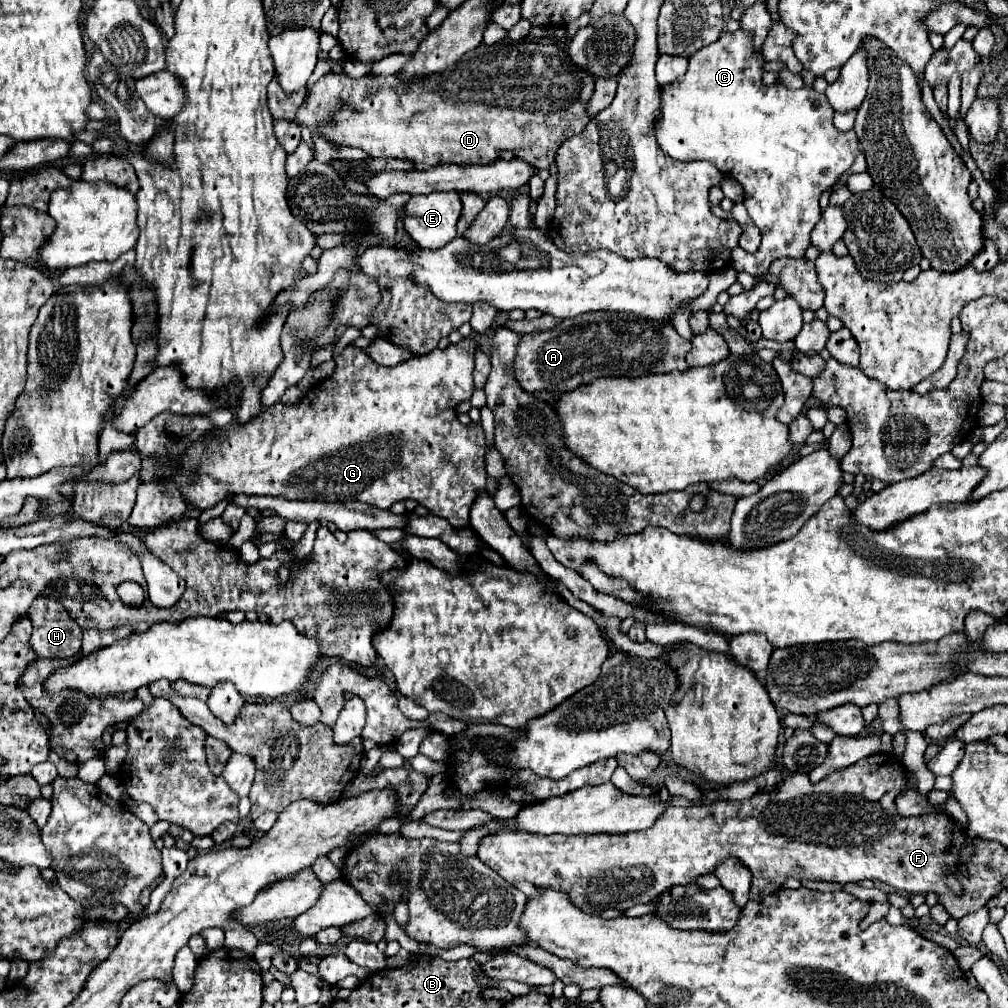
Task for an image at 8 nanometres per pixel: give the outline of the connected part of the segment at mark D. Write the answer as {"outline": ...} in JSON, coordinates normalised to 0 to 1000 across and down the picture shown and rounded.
{"outline":[[[499,40],[489,46],[475,44],[441,71],[414,79],[400,79],[398,73],[366,73],[352,79],[340,69],[324,71],[307,89],[293,121],[328,143],[358,147],[366,157],[408,159],[414,169],[426,169],[436,163],[487,163],[499,149],[507,149],[511,157],[531,167],[545,167],[551,161],[553,147],[582,125],[580,103],[588,89],[590,83],[584,79],[584,73],[576,71],[555,46]]]}

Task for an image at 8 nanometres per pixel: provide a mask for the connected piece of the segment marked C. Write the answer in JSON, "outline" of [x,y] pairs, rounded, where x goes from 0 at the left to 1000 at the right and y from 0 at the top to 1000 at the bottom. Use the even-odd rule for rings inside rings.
{"outline":[[[737,28],[717,32],[711,42],[684,58],[680,75],[656,87],[656,107],[648,123],[650,137],[664,157],[672,161],[705,159],[717,173],[727,175],[739,187],[739,206],[753,224],[757,240],[749,254],[735,245],[728,246],[725,263],[732,270],[746,274],[761,272],[764,261],[771,256],[799,254],[805,242],[805,228],[813,218],[813,194],[844,167],[850,153],[848,131],[834,131],[826,125],[826,107],[818,99],[818,93],[814,93],[814,107],[807,103],[809,99],[803,89],[793,89],[793,95],[787,95],[787,99],[781,99],[785,95],[761,93],[763,87],[755,81],[757,63],[755,50],[747,46],[747,32]]]}

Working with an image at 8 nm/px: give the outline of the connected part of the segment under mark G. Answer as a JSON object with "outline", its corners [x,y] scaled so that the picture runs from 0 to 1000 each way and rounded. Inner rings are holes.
{"outline":[[[459,335],[441,347],[432,345],[422,353],[410,353],[404,361],[382,365],[366,357],[362,347],[344,343],[332,355],[332,369],[318,381],[311,381],[303,399],[285,403],[275,399],[259,417],[251,417],[247,425],[235,429],[235,419],[223,427],[215,427],[215,440],[207,448],[207,456],[199,460],[195,480],[188,484],[184,476],[170,472],[180,484],[186,500],[205,506],[225,490],[245,492],[279,492],[283,496],[318,496],[348,498],[356,496],[386,506],[392,498],[412,496],[430,510],[445,516],[449,524],[465,522],[465,504],[475,486],[481,486],[481,431],[475,421],[459,423],[453,417],[453,403],[465,397],[469,383],[473,337]],[[227,429],[227,437],[219,440],[219,433]]]}

